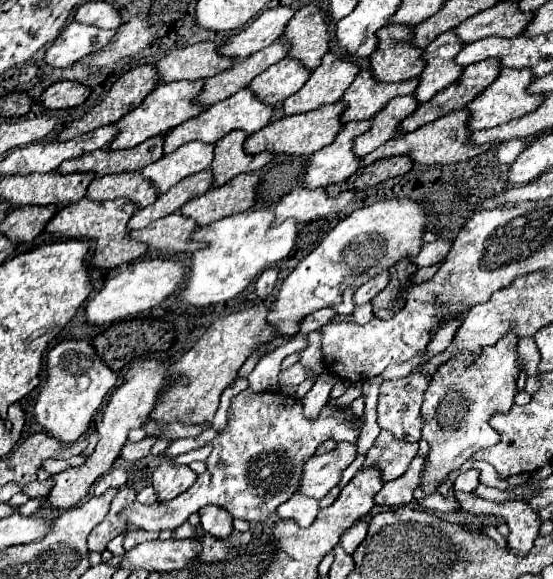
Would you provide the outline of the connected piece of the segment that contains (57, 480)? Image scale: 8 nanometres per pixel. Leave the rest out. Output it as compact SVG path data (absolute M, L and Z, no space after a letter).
M144 360L144 362L134 364L126 374L124 384L112 394L108 406L104 408L102 424L100 424L100 418L96 418L96 430L98 430L98 446L96 446L96 450L92 452L92 456L82 466L68 468L68 470L64 470L60 474L54 474L50 478L52 488L50 488L48 496L42 500L40 506L42 508L54 508L54 510L68 510L68 508L76 506L78 502L82 502L88 496L94 482L102 474L110 472L114 460L120 456L120 450L126 444L128 432L132 428L140 428L140 426L144 426L148 422L148 416L156 406L160 388L164 388L166 382L168 382L168 364L162 364L158 360Z

